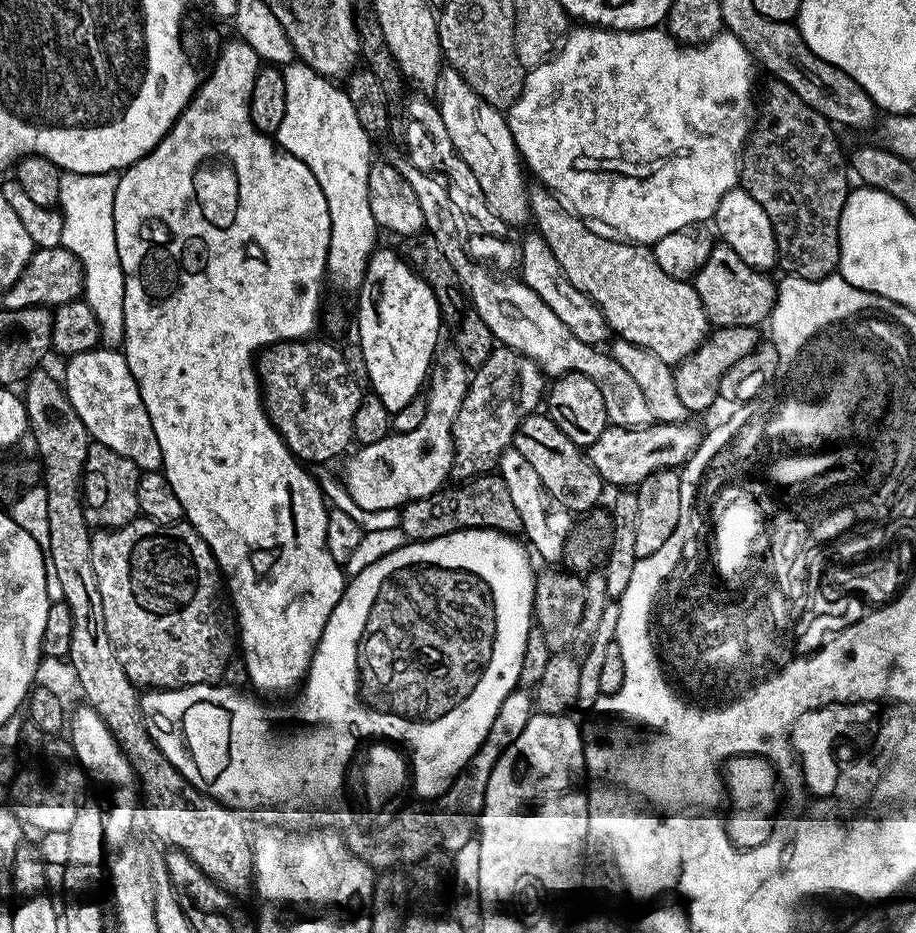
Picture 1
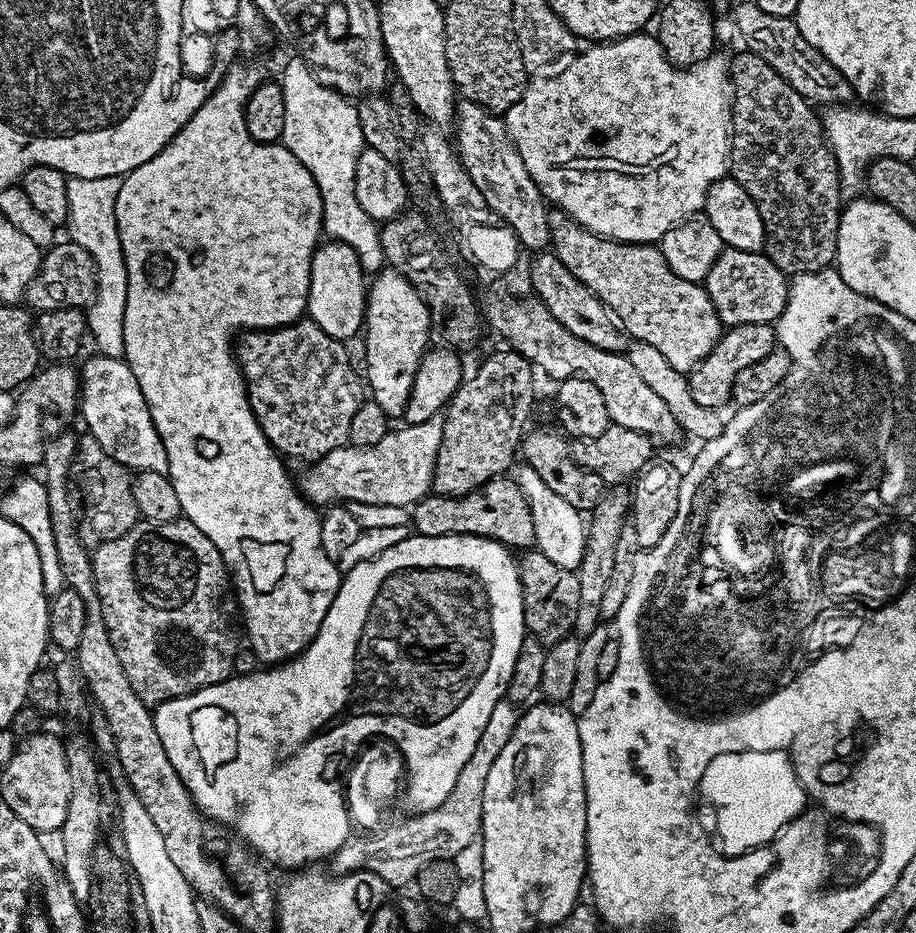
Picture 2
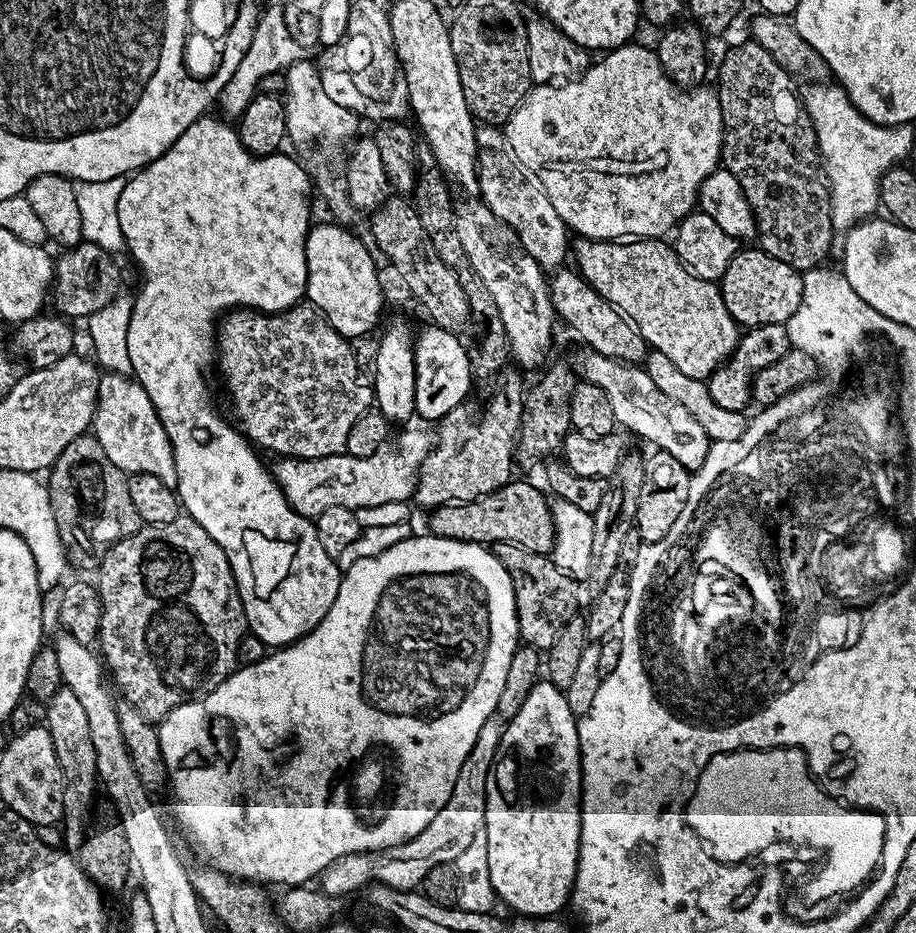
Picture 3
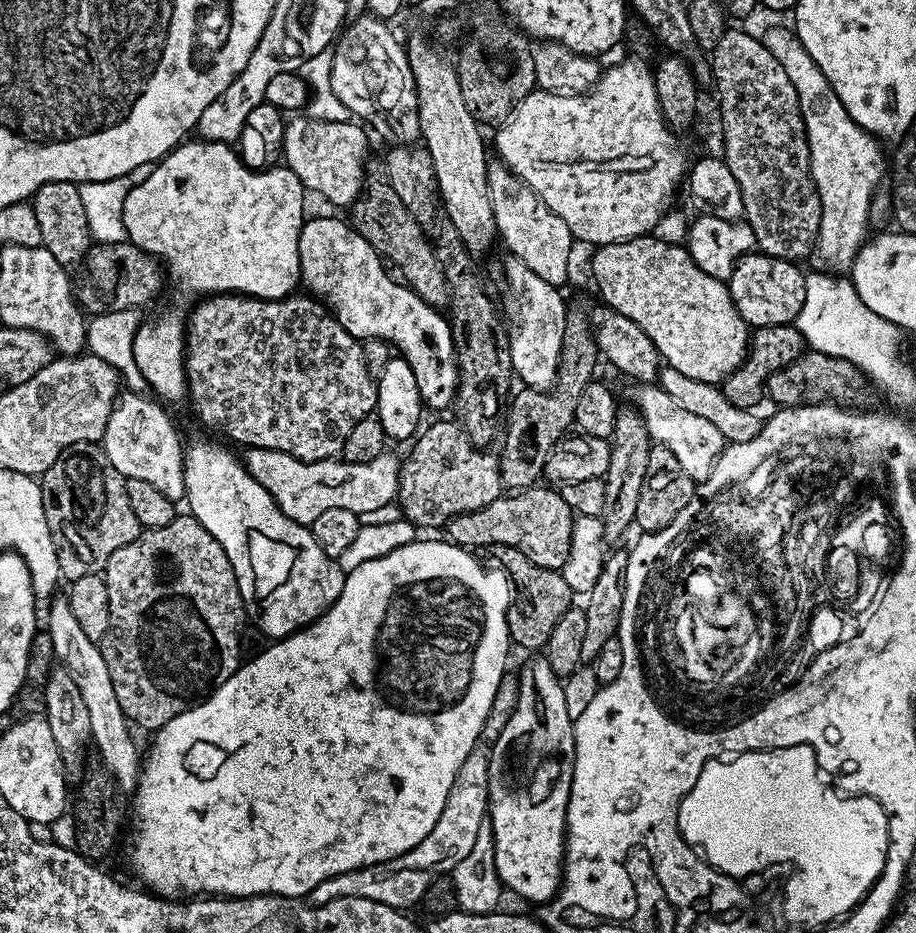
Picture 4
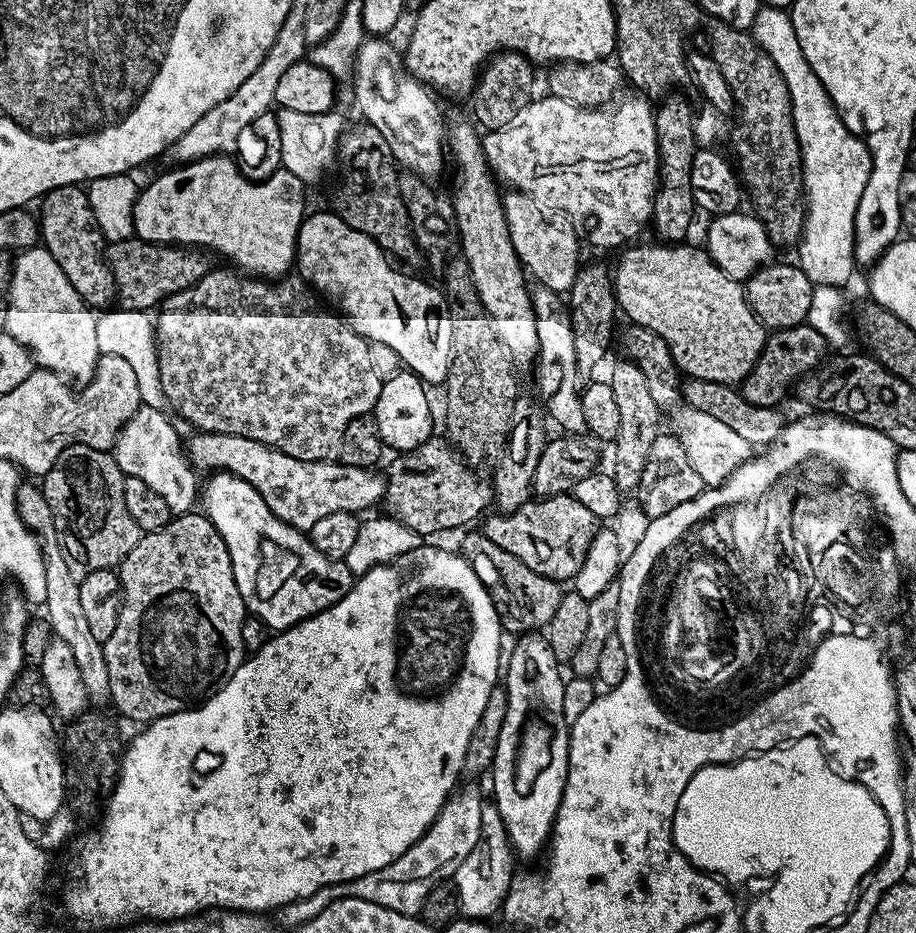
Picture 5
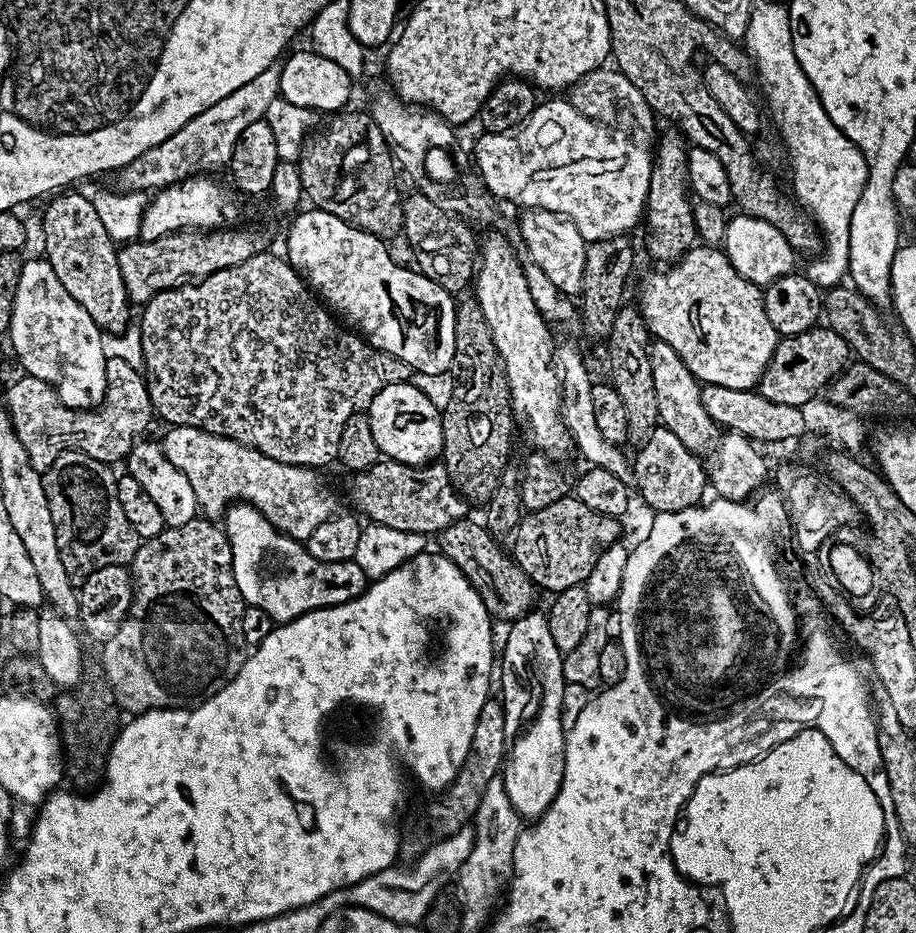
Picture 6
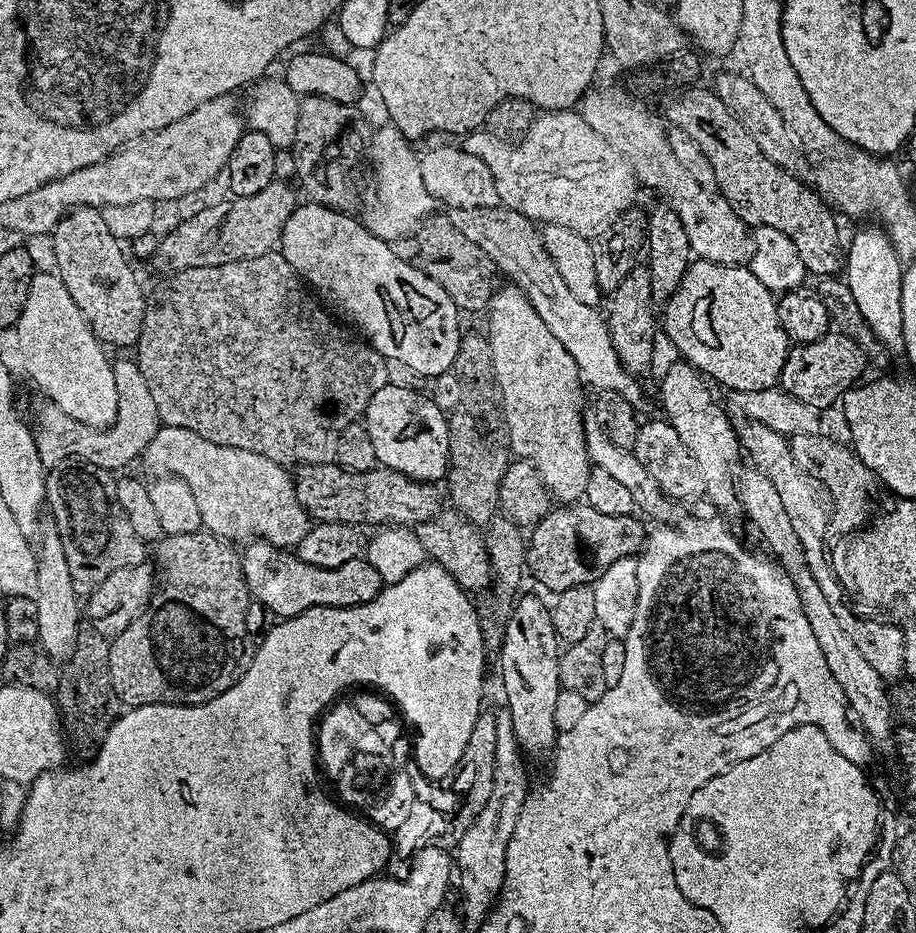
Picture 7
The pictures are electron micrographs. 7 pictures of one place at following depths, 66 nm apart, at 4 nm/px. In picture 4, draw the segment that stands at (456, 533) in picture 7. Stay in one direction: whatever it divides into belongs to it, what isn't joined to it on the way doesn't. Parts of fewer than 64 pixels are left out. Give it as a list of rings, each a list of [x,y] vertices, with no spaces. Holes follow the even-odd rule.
[[[520,558],[512,559],[516,560],[509,562],[509,569],[507,568],[506,572],[511,591],[514,593],[514,599],[508,605],[508,635],[513,641],[521,640],[522,643],[528,644],[531,642],[532,636],[546,638],[550,634],[550,630],[554,630],[558,618],[562,618],[562,614],[566,614],[566,610],[573,607],[574,593],[572,587],[566,582],[563,571],[552,570],[546,575],[545,569],[539,568],[534,562]]]

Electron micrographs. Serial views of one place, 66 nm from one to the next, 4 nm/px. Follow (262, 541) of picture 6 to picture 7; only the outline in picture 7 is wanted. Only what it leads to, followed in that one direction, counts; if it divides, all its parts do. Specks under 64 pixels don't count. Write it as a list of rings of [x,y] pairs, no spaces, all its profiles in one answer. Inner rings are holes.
[[[252,542],[245,548],[248,549],[243,549],[242,563],[251,599],[266,606],[276,618],[300,616],[311,608],[349,608],[365,604],[375,598],[382,587],[378,570],[374,570],[374,566],[367,558],[357,558],[337,568],[318,568],[310,566],[308,562],[302,562],[295,551],[276,548],[267,542]]]

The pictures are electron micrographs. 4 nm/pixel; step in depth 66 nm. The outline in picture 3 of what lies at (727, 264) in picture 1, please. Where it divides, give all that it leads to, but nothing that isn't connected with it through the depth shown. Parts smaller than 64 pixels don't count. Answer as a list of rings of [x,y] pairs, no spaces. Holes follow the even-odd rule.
[[[748,246],[745,250],[737,251],[736,256],[726,266],[726,274],[718,282],[722,298],[726,302],[726,310],[735,318],[737,325],[745,329],[757,328],[758,326],[770,326],[771,324],[787,325],[791,315],[794,314],[802,302],[803,275],[796,269],[786,266],[786,262],[778,262],[778,258],[770,258],[758,246]]]

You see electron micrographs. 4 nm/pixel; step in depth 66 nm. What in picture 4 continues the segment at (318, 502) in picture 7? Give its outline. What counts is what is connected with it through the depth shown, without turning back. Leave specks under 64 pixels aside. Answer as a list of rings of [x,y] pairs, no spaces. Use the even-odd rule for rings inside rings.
[[[436,420],[428,429],[425,427],[411,445],[412,453],[403,457],[400,466],[396,500],[404,511],[401,512],[403,519],[420,530],[443,529],[458,514],[490,506],[490,502],[497,500],[505,491],[500,477],[499,455],[473,444],[463,427],[452,420]]]

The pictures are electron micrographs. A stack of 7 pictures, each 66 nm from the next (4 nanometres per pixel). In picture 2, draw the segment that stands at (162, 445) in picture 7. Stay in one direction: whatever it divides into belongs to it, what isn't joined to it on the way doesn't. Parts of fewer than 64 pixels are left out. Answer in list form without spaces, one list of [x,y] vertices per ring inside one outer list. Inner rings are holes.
[[[433,418],[421,424],[408,424],[397,430],[389,430],[382,442],[374,442],[374,446],[354,448],[345,446],[338,450],[330,450],[322,459],[315,461],[298,476],[300,495],[313,506],[332,506],[337,502],[349,505],[377,504],[380,508],[404,508],[417,504],[423,496],[429,495],[432,487],[432,475],[436,469],[438,450],[442,446],[443,423]]]

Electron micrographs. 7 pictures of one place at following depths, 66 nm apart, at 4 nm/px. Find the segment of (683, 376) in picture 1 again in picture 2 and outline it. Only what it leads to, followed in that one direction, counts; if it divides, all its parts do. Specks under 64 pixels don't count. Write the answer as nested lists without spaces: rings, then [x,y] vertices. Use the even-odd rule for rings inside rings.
[[[734,324],[721,335],[720,340],[710,350],[710,354],[688,376],[690,394],[700,406],[720,410],[727,401],[731,401],[736,376],[754,362],[762,362],[778,346],[776,329],[771,324]]]

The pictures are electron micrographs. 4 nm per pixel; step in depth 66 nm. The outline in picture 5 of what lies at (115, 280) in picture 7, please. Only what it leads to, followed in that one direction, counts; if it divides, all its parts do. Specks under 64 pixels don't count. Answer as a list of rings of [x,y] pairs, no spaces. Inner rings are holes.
[[[78,184],[58,186],[42,197],[40,206],[38,223],[43,247],[48,249],[54,262],[62,266],[62,274],[70,278],[70,286],[78,290],[78,294],[89,308],[107,309],[115,301],[116,283],[112,271],[108,269],[106,241],[94,218],[87,191]]]

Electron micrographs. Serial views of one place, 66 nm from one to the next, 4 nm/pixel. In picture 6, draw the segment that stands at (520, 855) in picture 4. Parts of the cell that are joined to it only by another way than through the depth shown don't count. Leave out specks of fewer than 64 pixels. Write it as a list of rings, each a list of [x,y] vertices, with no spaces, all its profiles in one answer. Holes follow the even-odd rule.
[[[533,610],[511,621],[508,637],[504,640],[504,665],[498,668],[498,688],[506,718],[508,750],[502,765],[502,783],[514,810],[521,818],[540,816],[554,802],[564,777],[564,738],[562,726],[562,690],[564,689],[564,662],[554,638],[550,638],[550,626],[543,611]]]

